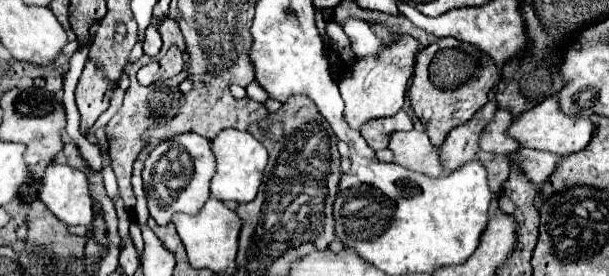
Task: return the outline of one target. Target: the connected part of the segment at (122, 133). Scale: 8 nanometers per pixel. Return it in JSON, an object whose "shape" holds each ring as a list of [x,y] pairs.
{"shape":[[[163,18],[161,24],[159,24],[159,32],[161,32],[161,38],[163,38],[163,48],[159,52],[157,58],[161,58],[171,44],[177,44],[179,50],[183,54],[185,62],[185,68],[181,74],[173,76],[173,78],[167,78],[167,80],[157,80],[153,82],[151,86],[141,86],[137,80],[135,80],[135,74],[141,66],[149,64],[151,62],[151,56],[143,54],[137,62],[133,64],[127,64],[125,66],[125,74],[131,78],[131,88],[129,92],[125,94],[125,100],[123,100],[123,108],[111,118],[111,122],[105,126],[105,134],[107,134],[107,142],[109,142],[109,154],[111,154],[111,160],[113,160],[113,170],[117,174],[117,184],[119,184],[119,190],[121,190],[121,198],[123,198],[123,204],[125,204],[125,212],[129,214],[129,220],[131,220],[131,240],[137,248],[139,254],[143,254],[143,236],[141,236],[141,230],[139,230],[139,224],[137,224],[137,218],[135,218],[135,194],[131,190],[131,166],[133,166],[133,160],[137,158],[139,150],[143,148],[143,134],[151,128],[151,126],[157,126],[157,124],[165,124],[165,120],[171,120],[173,114],[177,114],[177,108],[181,106],[181,100],[183,100],[183,92],[179,90],[179,84],[189,76],[188,68],[190,66],[190,57],[186,50],[185,38],[181,36],[179,32],[179,24],[173,22],[171,18]]]}

